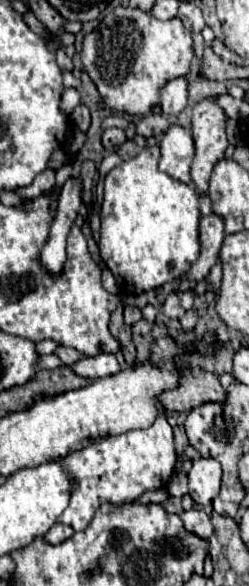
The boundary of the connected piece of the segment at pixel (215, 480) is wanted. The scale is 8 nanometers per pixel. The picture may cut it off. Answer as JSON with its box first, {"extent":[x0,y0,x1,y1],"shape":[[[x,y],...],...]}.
{"extent":[189,459,221,505],"shape":[[[197,459],[189,471],[189,495],[195,503],[207,505],[219,495],[221,467],[215,459]]]}

